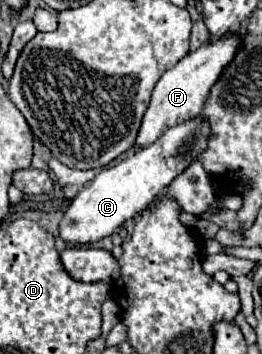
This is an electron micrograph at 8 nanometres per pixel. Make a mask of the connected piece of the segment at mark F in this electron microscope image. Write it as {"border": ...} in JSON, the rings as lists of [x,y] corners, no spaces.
{"border":[[[229,34],[229,38],[217,38],[205,42],[195,52],[189,52],[185,58],[181,58],[171,70],[167,70],[151,94],[151,104],[143,116],[143,124],[137,134],[137,144],[149,146],[169,126],[199,116],[201,110],[205,108],[205,98],[209,98],[209,90],[213,88],[213,82],[217,82],[217,78],[221,78],[221,70],[225,70],[225,66],[233,62],[233,54],[237,54],[237,34]]]}

